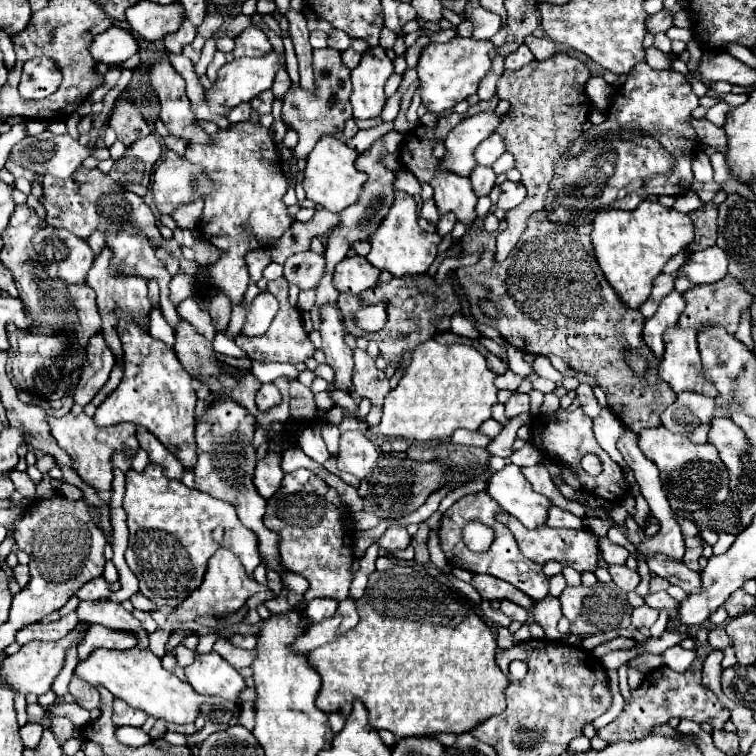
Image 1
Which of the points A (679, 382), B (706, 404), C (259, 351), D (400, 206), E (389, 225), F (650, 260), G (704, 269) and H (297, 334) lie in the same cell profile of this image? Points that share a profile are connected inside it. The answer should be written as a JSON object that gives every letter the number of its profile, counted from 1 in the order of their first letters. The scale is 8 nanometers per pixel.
{"A":1,"B":2,"C":3,"D":4,"E":4,"F":5,"G":6,"H":3}

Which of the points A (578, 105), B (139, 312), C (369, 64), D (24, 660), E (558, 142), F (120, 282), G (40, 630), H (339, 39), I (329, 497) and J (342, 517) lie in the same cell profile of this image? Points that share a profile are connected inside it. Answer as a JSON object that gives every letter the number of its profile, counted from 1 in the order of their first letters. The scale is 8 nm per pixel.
{"A":1,"B":2,"C":3,"D":4,"E":1,"F":2,"G":5,"H":6,"I":7,"J":7}

